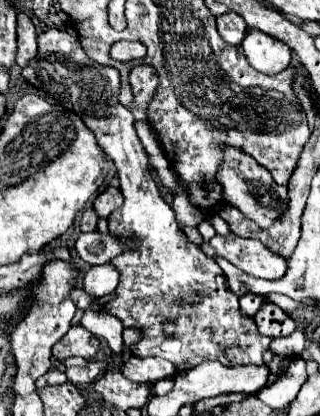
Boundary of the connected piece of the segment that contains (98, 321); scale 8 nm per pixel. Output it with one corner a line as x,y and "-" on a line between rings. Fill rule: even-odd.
84,312
80,324
90,330
94,336
98,338
104,338
110,346
110,350
118,356
124,354
124,326
118,318
110,318
102,312

